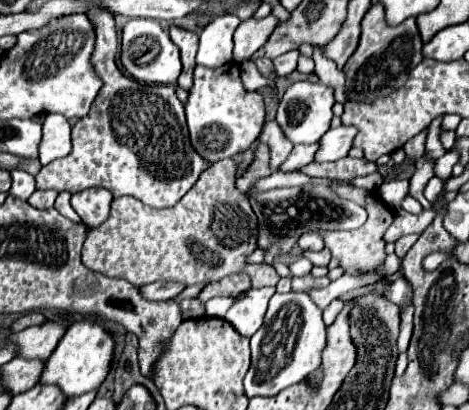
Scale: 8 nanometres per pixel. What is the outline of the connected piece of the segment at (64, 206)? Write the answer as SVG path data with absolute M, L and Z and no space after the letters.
M67 191L60 192L55 200L54 207L73 222L81 223L81 219L70 204L71 194Z

